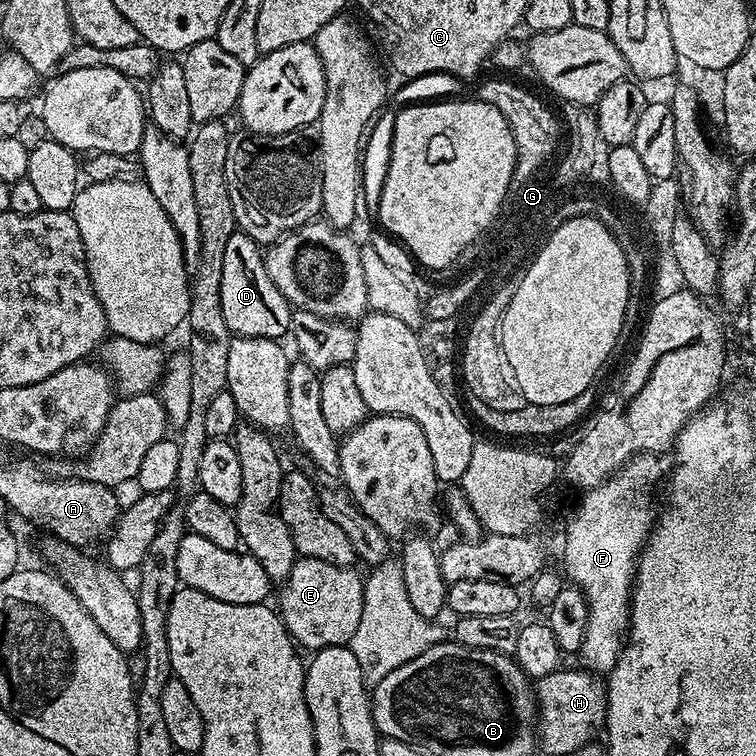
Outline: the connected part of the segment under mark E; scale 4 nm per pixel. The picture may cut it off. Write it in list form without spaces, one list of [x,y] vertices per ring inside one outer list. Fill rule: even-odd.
[[[309,556],[296,559],[290,574],[279,585],[278,615],[301,649],[339,648],[354,638],[354,630],[358,630],[358,622],[362,619],[364,601],[364,580],[356,570]]]

